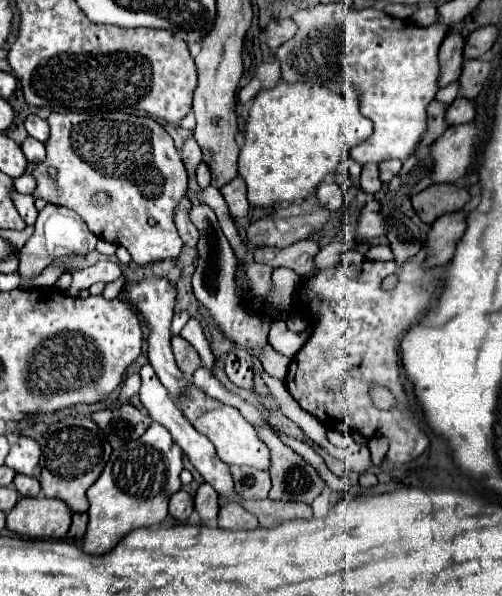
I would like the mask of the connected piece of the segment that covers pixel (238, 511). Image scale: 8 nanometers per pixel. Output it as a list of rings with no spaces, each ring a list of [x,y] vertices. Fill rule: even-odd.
[[[230,501],[226,503],[220,513],[218,513],[218,527],[220,529],[256,529],[258,527],[258,519],[248,513],[240,503]]]

